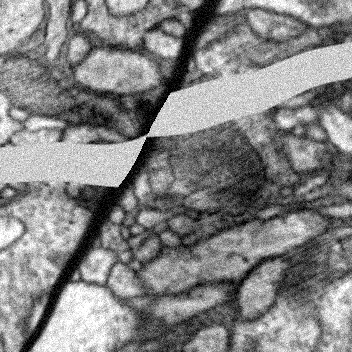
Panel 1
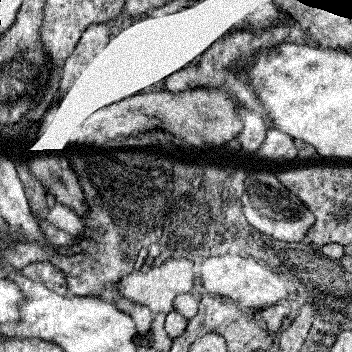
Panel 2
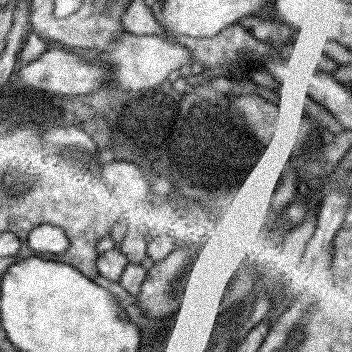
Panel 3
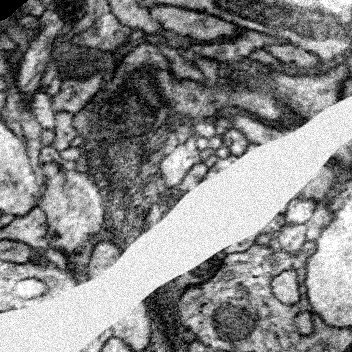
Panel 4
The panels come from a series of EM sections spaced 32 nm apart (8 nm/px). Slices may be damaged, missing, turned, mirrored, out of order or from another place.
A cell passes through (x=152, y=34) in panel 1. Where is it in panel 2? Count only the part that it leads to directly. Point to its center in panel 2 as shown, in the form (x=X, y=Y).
(x=185, y=303)

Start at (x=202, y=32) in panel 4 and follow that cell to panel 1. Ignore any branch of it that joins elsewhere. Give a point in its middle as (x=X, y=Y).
(x=256, y=296)

